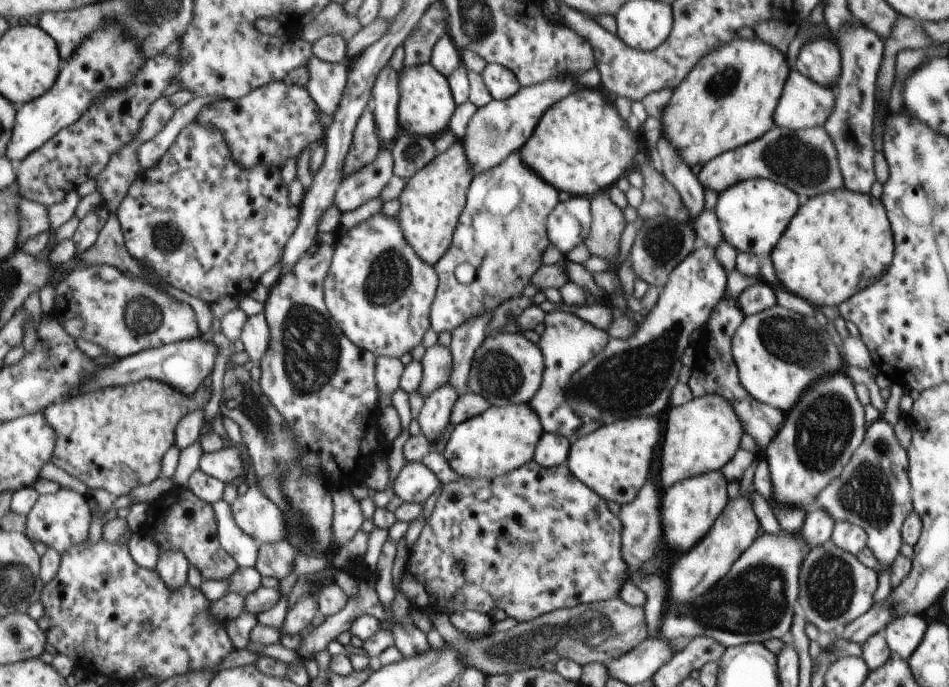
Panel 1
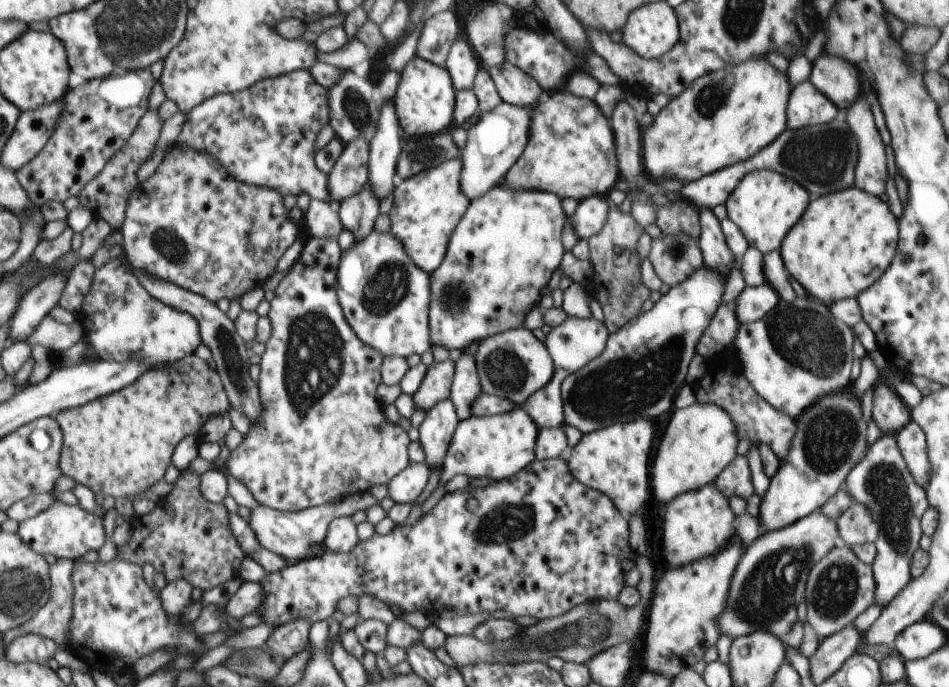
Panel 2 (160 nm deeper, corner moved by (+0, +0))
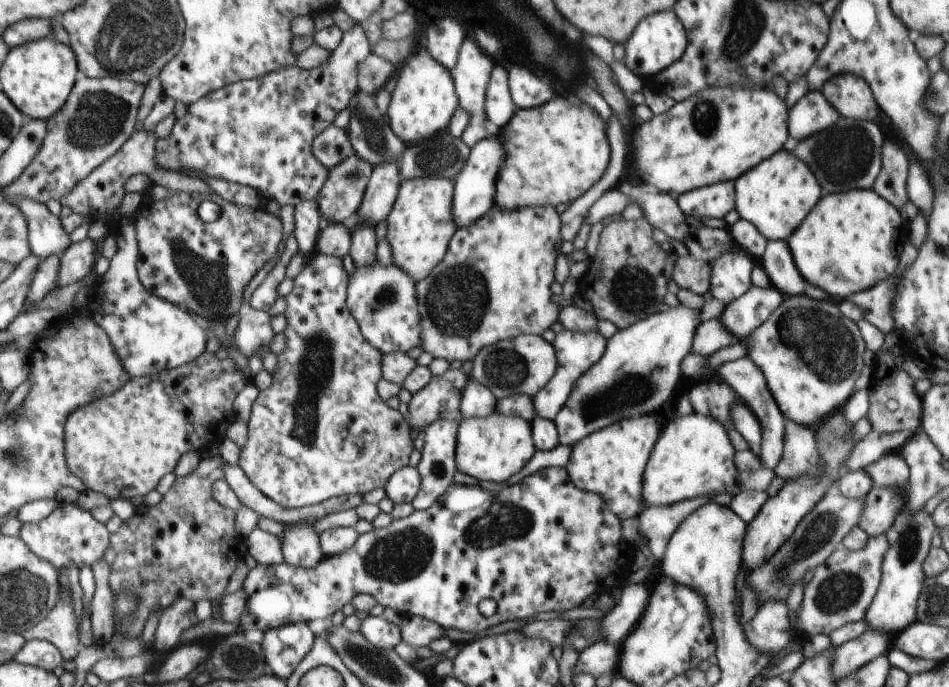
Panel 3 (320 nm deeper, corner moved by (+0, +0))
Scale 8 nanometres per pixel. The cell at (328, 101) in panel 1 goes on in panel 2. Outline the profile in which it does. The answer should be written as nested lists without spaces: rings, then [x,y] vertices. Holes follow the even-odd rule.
[[[346,71],[344,76],[329,90],[329,125],[335,130],[336,136],[345,144],[359,137],[364,137],[369,143],[377,131],[380,108],[372,98],[374,85],[368,79],[359,78],[352,71]]]

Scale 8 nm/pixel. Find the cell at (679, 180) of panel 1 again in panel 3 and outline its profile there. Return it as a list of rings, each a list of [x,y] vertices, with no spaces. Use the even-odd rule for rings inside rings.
[[[744,252],[724,253],[711,265],[711,287],[714,299],[725,305],[744,296],[753,286],[751,281],[755,261]]]

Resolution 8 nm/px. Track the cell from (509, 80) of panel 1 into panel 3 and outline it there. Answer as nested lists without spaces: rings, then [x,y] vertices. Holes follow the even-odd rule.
[[[518,65],[508,71],[508,84],[512,100],[520,109],[542,106],[556,94],[548,81]]]

